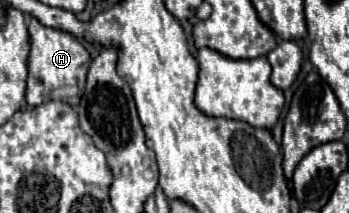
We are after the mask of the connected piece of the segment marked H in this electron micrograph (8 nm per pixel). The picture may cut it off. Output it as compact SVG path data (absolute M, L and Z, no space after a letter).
M28 18L30 32L30 58L28 58L28 92L26 102L30 106L40 106L46 100L62 100L70 106L78 106L88 74L88 66L92 62L84 44L68 32L54 30L42 26L36 18Z

